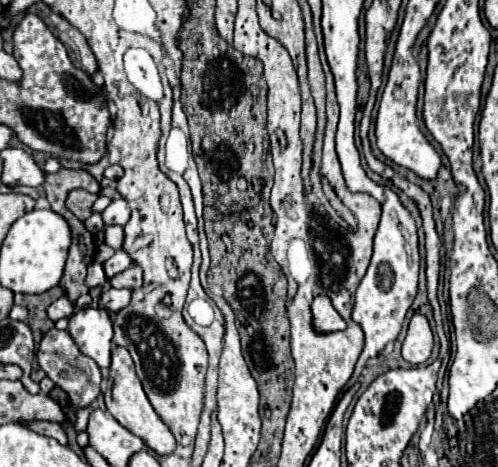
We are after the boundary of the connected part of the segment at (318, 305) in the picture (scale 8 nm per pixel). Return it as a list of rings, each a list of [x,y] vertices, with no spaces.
[[[318,295],[312,301],[310,311],[312,311],[312,329],[316,333],[334,333],[334,331],[346,329],[344,319],[338,315],[338,311],[334,311],[334,307],[326,295]]]

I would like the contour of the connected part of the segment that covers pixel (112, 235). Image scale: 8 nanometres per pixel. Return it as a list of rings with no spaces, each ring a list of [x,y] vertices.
[[[108,225],[104,229],[104,243],[112,249],[120,249],[122,247],[122,239],[124,239],[124,229],[120,225]]]

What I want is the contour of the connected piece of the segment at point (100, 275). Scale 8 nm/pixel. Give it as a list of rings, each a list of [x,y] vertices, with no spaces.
[[[96,261],[90,263],[87,267],[87,276],[85,283],[89,288],[102,286],[107,281],[103,265]]]

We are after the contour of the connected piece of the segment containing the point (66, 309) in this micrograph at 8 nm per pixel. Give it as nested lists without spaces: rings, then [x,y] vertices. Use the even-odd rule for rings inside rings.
[[[66,297],[56,299],[56,301],[48,307],[48,317],[50,317],[52,321],[58,321],[58,319],[62,319],[62,317],[70,317],[72,313],[74,313],[74,305],[72,305]]]

